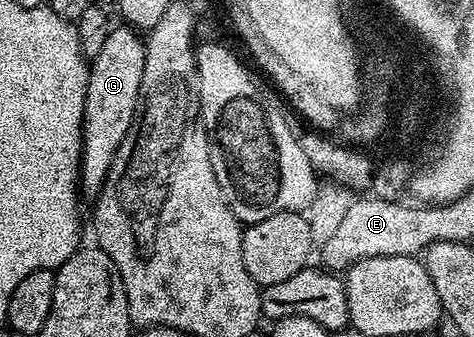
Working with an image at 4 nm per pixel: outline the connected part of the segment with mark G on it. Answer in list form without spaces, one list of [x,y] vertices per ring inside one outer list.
[[[131,26],[119,27],[109,31],[102,50],[98,50],[88,69],[84,150],[80,154],[80,187],[85,193],[99,193],[104,185],[110,162],[114,162],[114,154],[118,146],[122,146],[122,138],[126,138],[132,120],[136,117],[136,107],[140,104],[145,41],[137,29]]]

